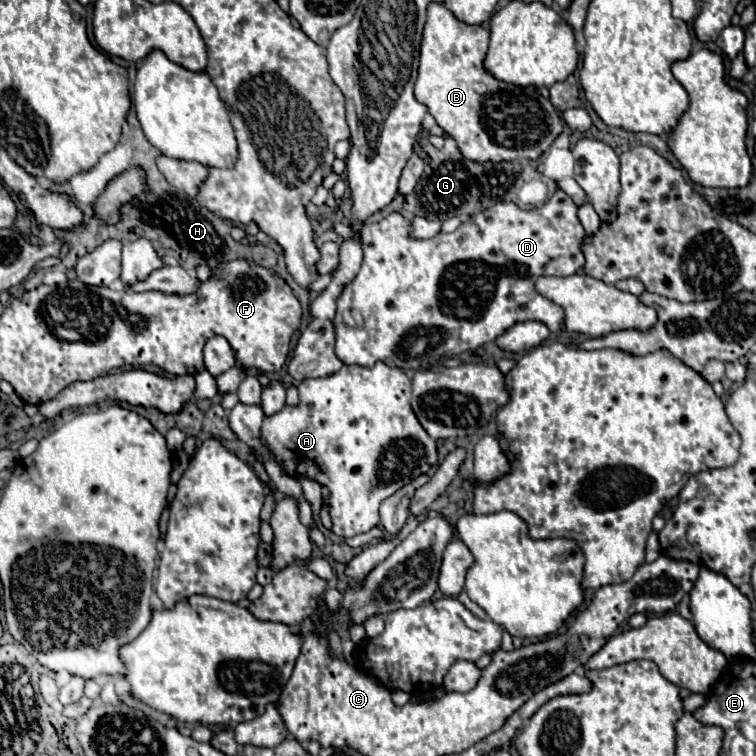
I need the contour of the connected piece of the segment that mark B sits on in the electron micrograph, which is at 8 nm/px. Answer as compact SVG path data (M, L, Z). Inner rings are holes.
M430 4L414 96L428 106L444 136L458 144L464 158L478 164L538 160L562 134L564 120L536 88L506 84L484 68L488 40L486 28L464 24L446 6Z

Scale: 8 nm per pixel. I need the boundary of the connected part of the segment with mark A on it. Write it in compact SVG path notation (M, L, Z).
M376 364L374 368L360 368L360 366L342 366L340 372L326 376L326 378L310 378L310 380L302 380L300 382L300 404L296 408L292 406L284 406L282 412L278 412L276 416L264 418L262 424L262 436L266 440L266 444L270 446L270 450L274 452L274 456L278 458L278 462L282 464L282 468L286 470L286 474L290 476L306 476L312 478L316 482L322 484L322 496L326 498L328 506L330 506L330 516L332 516L332 532L346 538L346 536L356 536L362 532L372 530L374 526L380 524L380 514L378 514L378 506L382 500L386 500L388 496L392 496L396 490L400 490L404 484L412 482L416 476L426 474L432 470L432 466L438 460L436 454L436 440L432 440L424 428L420 428L420 422L416 420L416 414L412 412L410 406L410 378L400 370L400 368L390 368L386 364Z

